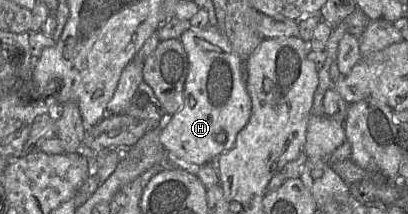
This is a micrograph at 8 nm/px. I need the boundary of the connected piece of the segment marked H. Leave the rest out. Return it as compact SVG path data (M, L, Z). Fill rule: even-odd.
M209 24L205 29L190 28L179 38L188 56L188 74L184 85L182 108L163 123L159 139L171 158L181 160L189 166L213 163L217 173L216 160L220 154L230 150L238 133L246 126L251 115L251 99L241 73L241 59L233 51L224 33Z

